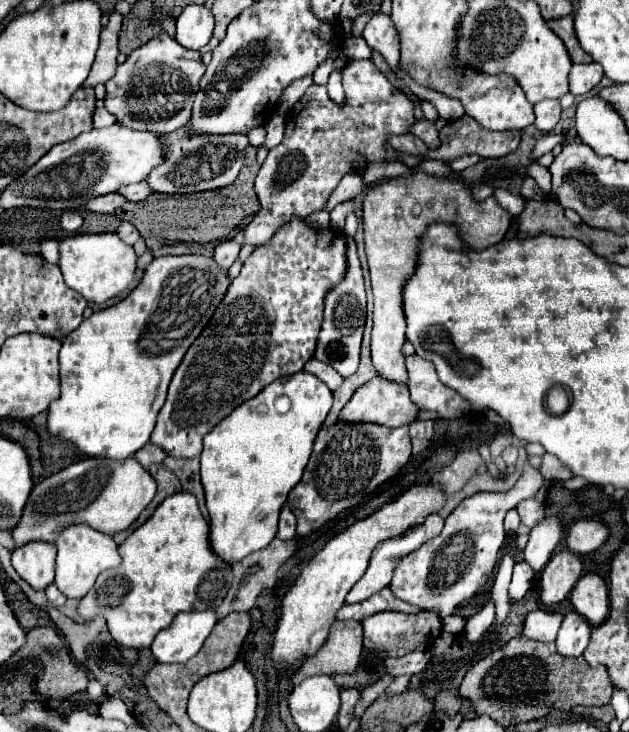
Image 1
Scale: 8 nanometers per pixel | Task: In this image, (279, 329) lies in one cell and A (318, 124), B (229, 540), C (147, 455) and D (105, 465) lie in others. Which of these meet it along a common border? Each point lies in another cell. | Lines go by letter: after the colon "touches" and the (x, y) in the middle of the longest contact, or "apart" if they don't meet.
A: touches (277, 229)
B: touches (242, 404)
C: touches (159, 446)
D: apart

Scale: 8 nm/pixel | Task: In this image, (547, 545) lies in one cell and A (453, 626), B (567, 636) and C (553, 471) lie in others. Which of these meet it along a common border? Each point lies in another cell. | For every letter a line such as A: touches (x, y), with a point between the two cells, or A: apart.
A: apart
B: apart
C: apart

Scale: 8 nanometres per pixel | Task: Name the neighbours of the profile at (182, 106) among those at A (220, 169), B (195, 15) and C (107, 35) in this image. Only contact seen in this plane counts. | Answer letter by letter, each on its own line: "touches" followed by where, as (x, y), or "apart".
A: touches (174, 130)
B: touches (184, 46)
C: touches (114, 73)

